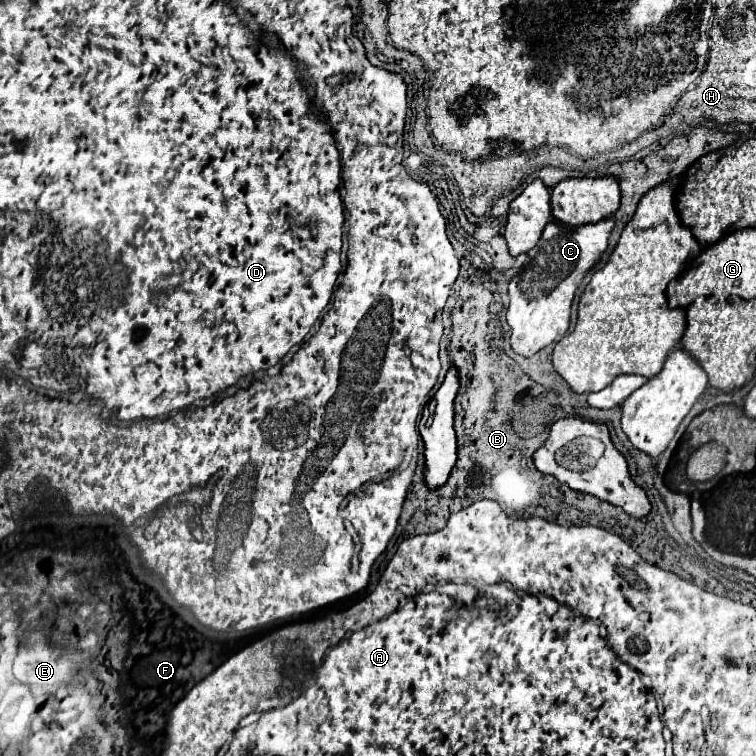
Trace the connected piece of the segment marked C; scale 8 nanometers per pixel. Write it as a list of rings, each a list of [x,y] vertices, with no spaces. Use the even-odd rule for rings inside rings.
[[[612,218],[576,228],[556,220],[546,224],[538,244],[528,252],[528,262],[524,264],[522,276],[514,276],[508,288],[510,306],[506,312],[506,322],[512,328],[510,344],[516,354],[534,356],[538,350],[558,342],[566,334],[576,288],[608,248],[608,236],[612,228]]]

